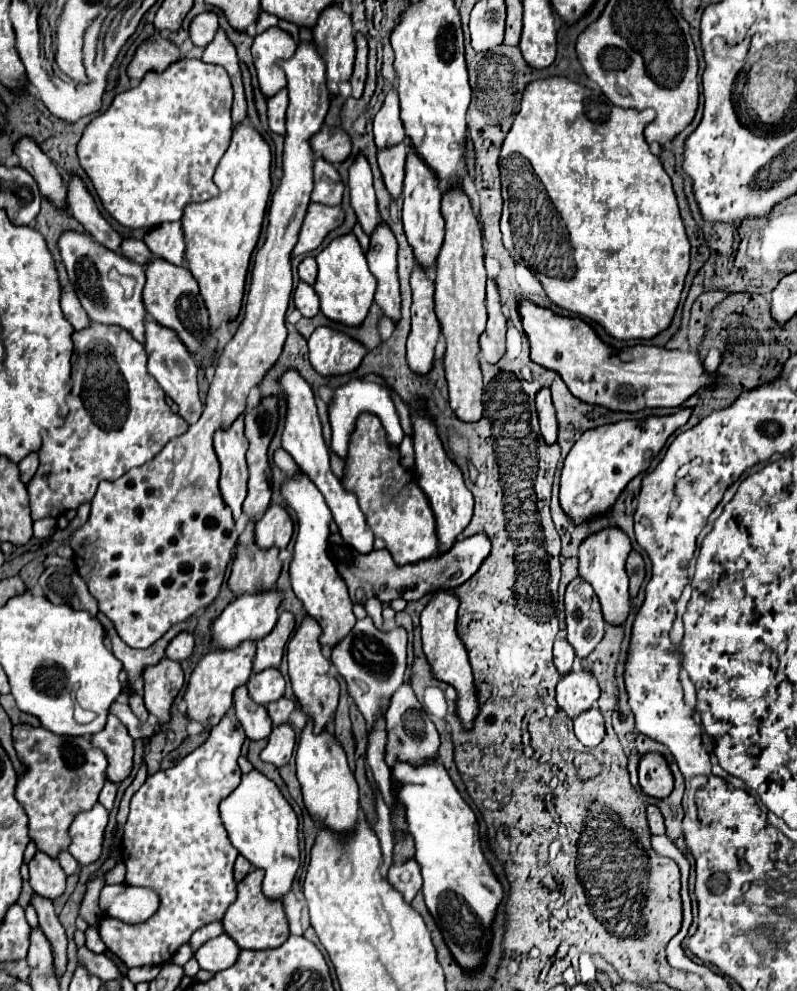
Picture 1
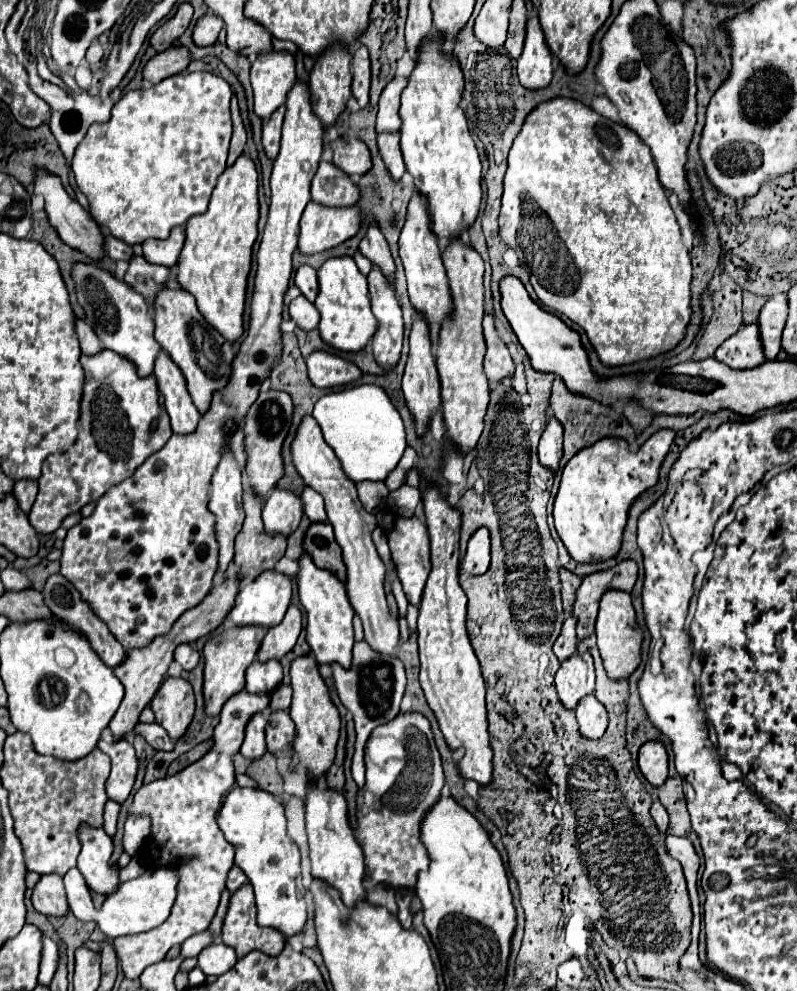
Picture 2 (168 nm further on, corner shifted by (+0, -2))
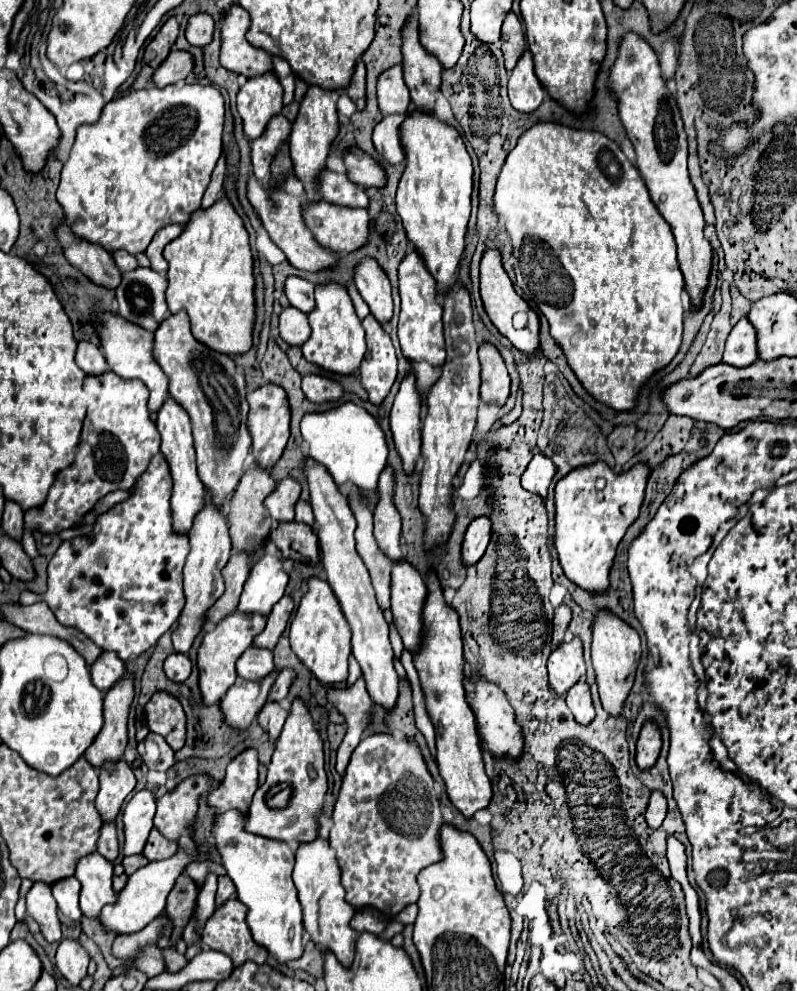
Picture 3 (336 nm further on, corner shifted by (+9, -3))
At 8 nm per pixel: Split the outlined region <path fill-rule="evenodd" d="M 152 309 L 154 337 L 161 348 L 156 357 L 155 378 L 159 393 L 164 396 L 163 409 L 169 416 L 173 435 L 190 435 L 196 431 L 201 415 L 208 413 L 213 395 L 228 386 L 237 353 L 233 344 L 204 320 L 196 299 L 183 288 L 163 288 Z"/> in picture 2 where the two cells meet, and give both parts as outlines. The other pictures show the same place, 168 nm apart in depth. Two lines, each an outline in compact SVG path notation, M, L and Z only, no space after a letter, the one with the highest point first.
M165 287L155 298L152 306L154 337L161 351L181 370L186 379L186 388L200 415L206 415L213 395L225 391L233 371L233 360L237 356L233 344L225 340L200 314L196 299L183 288Z
M160 351L156 357L155 378L164 396L163 409L169 416L173 435L190 435L196 431L201 415L186 388L186 379L171 358Z

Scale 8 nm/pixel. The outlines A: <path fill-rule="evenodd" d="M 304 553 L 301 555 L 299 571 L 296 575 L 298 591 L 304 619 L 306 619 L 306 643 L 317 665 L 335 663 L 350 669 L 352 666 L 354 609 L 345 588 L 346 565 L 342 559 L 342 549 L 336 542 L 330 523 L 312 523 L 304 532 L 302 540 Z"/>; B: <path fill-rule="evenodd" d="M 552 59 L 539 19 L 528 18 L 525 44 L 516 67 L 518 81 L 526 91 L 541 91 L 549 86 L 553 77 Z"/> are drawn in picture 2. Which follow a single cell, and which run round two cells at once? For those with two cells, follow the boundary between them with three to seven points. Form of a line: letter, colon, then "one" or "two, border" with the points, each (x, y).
A: two, border (304, 553), (319, 567), (331, 571), (344, 582)
B: one

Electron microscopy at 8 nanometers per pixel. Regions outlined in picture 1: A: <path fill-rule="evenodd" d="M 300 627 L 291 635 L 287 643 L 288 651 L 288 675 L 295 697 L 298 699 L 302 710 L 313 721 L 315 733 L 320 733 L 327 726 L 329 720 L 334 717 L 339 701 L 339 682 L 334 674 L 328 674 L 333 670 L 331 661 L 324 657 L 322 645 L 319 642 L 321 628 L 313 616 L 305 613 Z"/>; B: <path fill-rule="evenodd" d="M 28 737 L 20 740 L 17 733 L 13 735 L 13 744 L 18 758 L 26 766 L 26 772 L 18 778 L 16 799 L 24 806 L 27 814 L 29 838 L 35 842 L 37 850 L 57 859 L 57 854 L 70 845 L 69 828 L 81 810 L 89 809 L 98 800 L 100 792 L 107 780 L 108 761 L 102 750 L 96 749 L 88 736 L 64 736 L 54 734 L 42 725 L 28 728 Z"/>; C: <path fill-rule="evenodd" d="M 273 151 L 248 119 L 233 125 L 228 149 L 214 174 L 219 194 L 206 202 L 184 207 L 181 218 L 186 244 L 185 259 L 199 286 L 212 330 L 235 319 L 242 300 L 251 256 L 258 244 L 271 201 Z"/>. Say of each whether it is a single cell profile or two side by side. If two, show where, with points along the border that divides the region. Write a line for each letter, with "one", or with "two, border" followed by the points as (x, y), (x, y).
A: one
B: one
C: one

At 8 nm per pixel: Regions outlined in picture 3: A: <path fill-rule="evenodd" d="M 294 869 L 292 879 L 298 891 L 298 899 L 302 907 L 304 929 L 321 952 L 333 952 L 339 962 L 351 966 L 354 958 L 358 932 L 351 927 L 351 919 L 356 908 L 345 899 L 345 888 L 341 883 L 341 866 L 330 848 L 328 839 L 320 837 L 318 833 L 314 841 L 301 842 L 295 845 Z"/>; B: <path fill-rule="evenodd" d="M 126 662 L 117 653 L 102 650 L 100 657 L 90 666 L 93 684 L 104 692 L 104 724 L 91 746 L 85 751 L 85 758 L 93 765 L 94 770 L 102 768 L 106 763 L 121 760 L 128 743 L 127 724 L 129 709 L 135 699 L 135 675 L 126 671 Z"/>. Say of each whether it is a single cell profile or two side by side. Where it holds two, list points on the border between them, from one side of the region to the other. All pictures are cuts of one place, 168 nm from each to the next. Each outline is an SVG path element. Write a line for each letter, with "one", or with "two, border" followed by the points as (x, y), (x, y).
A: one
B: two, border (125, 669), (123, 674), (104, 692)

